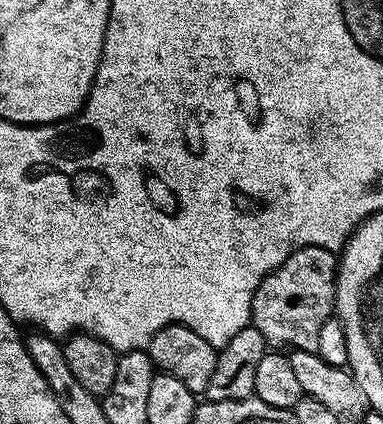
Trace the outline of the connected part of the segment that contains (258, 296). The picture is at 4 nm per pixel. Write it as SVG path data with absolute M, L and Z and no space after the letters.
M306 246L294 250L282 266L264 276L254 294L251 327L262 334L262 338L276 350L318 350L318 337L322 326L333 319L336 307L337 253Z

